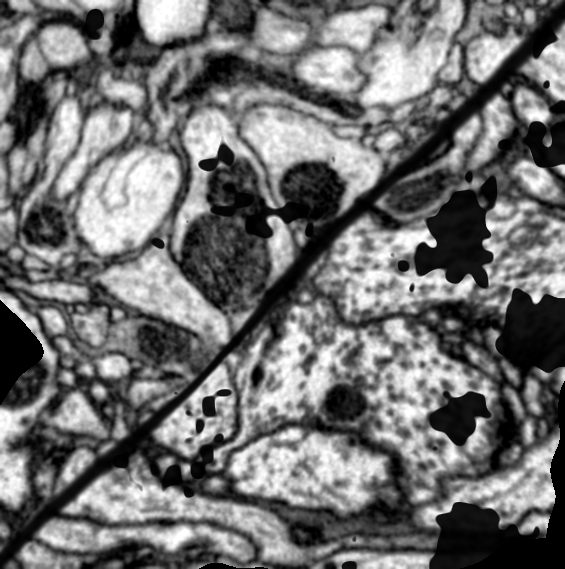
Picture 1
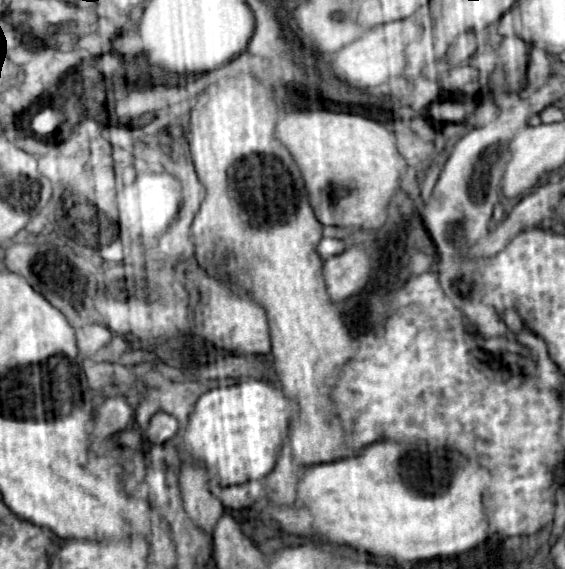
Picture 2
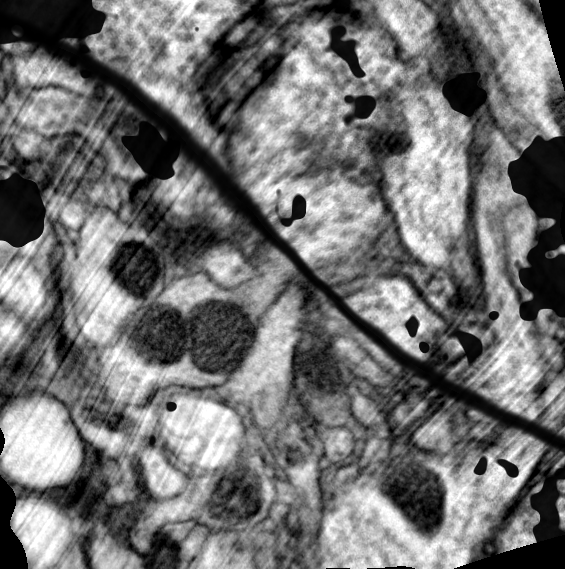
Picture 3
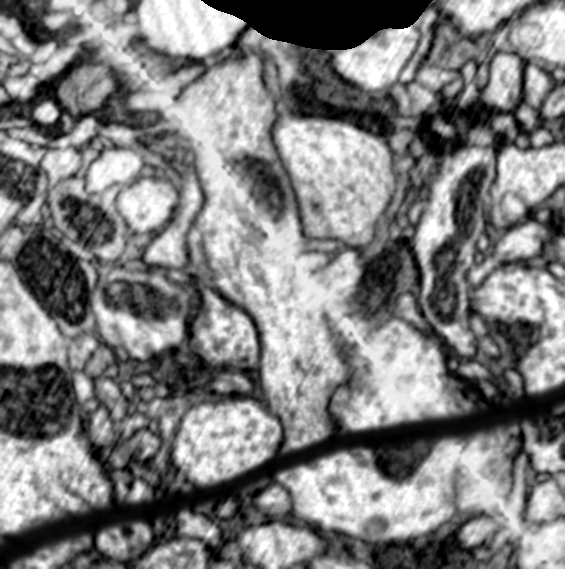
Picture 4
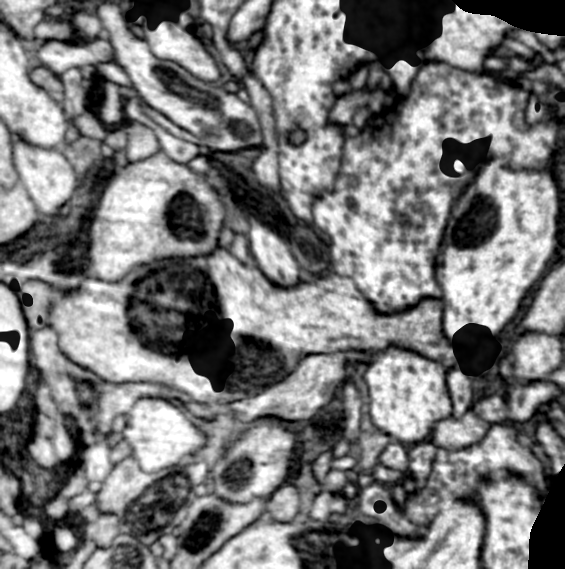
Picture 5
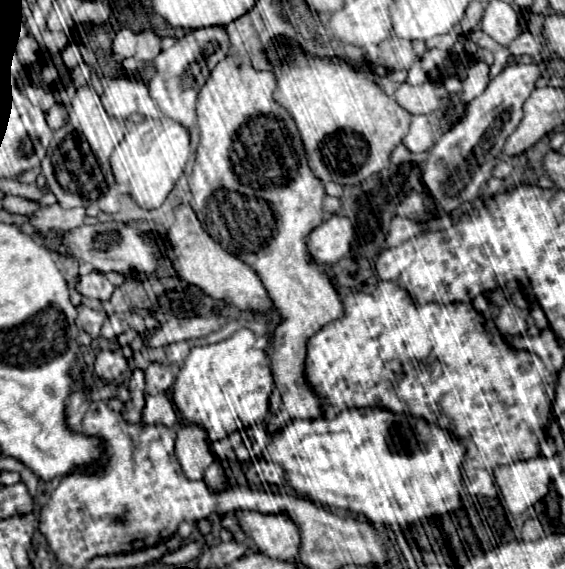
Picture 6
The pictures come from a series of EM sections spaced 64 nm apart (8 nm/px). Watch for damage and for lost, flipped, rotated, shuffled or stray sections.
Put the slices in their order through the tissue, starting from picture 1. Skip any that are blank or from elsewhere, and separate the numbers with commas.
1, 3, 6, 5, 2, 4

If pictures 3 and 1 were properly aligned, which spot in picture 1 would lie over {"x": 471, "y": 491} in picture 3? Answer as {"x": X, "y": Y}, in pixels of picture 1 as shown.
{"x": 1, "y": 436}

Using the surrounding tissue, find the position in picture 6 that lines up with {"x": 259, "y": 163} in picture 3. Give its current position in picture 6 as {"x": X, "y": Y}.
{"x": 434, "y": 325}

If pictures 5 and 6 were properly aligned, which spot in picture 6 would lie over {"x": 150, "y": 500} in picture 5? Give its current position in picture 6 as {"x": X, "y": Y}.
{"x": 85, "y": 160}

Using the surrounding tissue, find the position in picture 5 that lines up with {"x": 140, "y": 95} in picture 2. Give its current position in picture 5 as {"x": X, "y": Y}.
{"x": 46, "y": 427}

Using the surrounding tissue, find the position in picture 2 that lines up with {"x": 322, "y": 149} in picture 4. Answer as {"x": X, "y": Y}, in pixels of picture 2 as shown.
{"x": 331, "y": 142}

